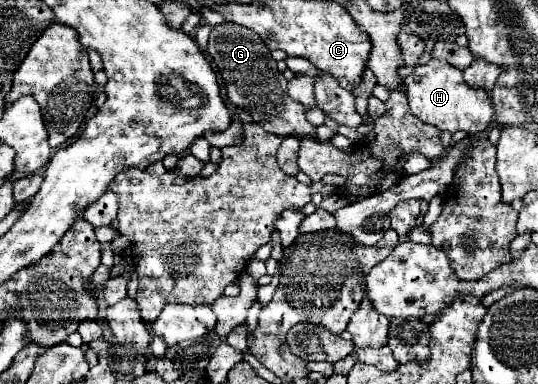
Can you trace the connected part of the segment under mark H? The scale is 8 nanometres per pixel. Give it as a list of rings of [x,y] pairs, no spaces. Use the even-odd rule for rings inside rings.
[[[429,60],[425,66],[417,66],[411,76],[405,78],[405,88],[407,88],[407,98],[409,98],[409,108],[411,112],[423,120],[425,124],[435,126],[437,130],[445,132],[469,132],[469,134],[481,134],[485,132],[495,116],[491,98],[485,90],[475,90],[471,88],[463,72],[445,60]]]

